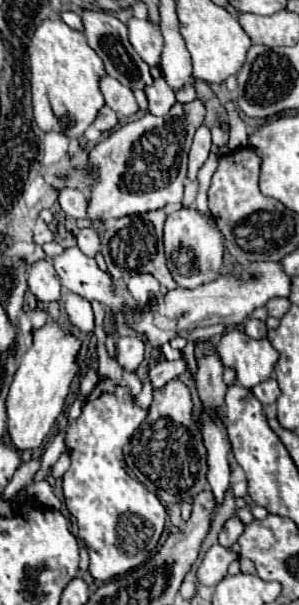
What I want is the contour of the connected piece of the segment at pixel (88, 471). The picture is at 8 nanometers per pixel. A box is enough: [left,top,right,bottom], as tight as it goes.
[62,381,166,583]

